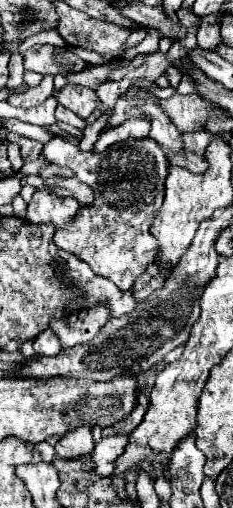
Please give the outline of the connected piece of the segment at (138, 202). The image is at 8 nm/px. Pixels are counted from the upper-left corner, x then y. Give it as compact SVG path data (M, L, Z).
M52 135L44 145L44 153L48 161L70 167L76 179L94 191L94 203L82 207L74 223L56 229L54 243L74 253L88 263L94 273L110 279L116 287L132 289L134 281L154 263L154 235L150 235L150 225L164 201L164 181L170 165L166 155L150 137L116 143L104 153L80 153L76 145L58 135Z

